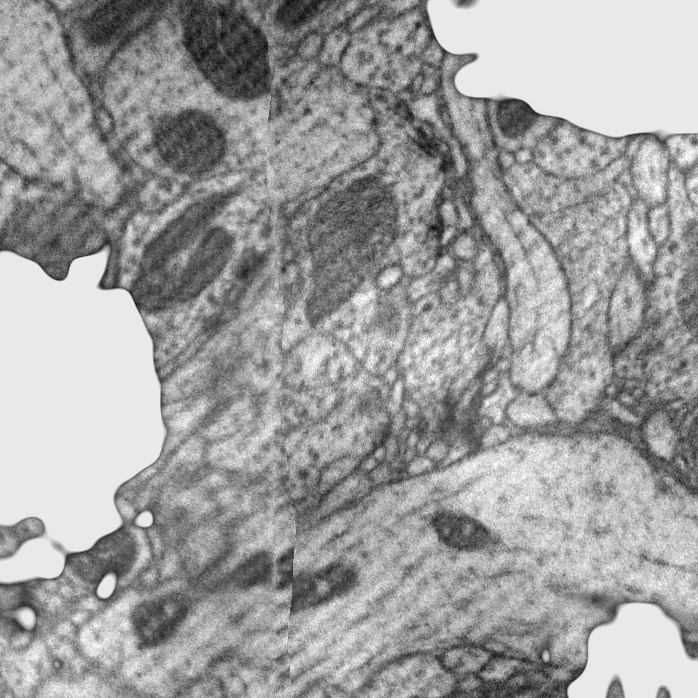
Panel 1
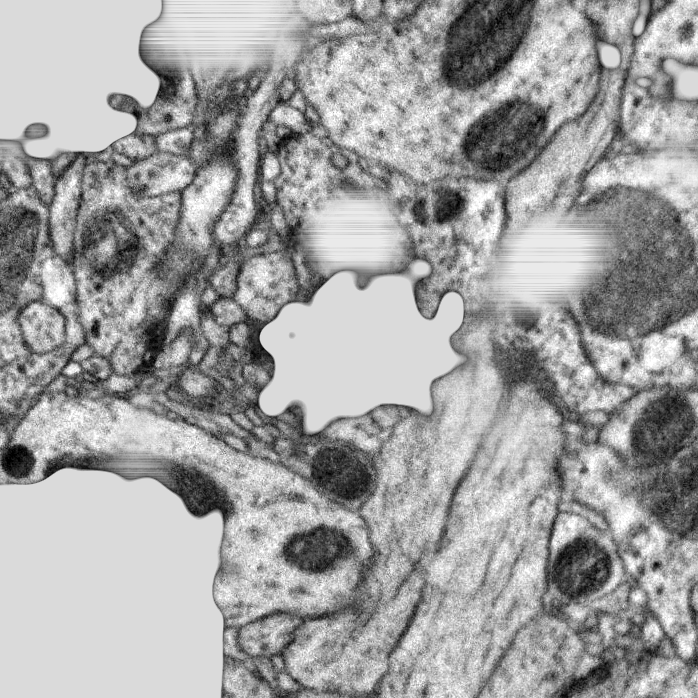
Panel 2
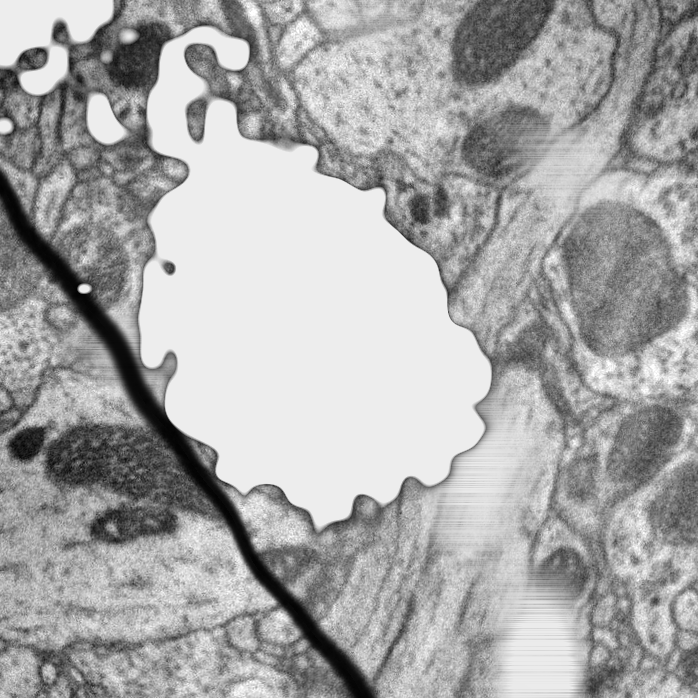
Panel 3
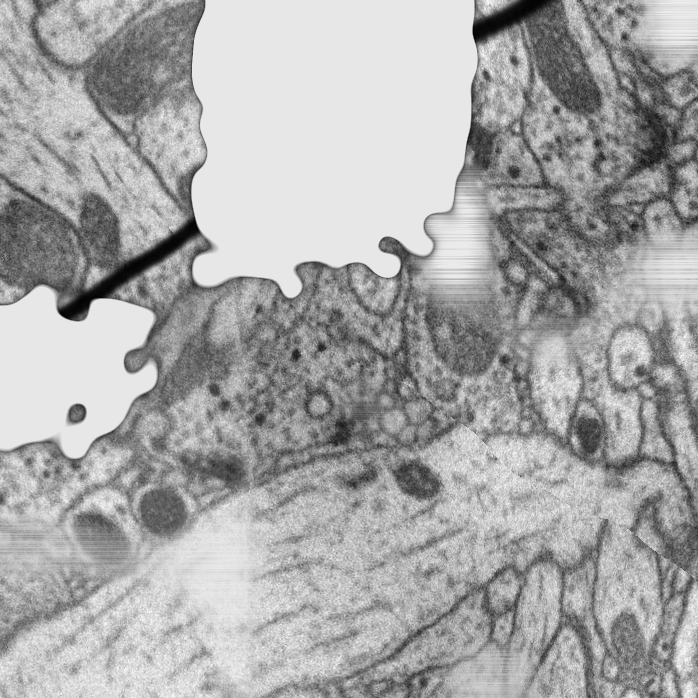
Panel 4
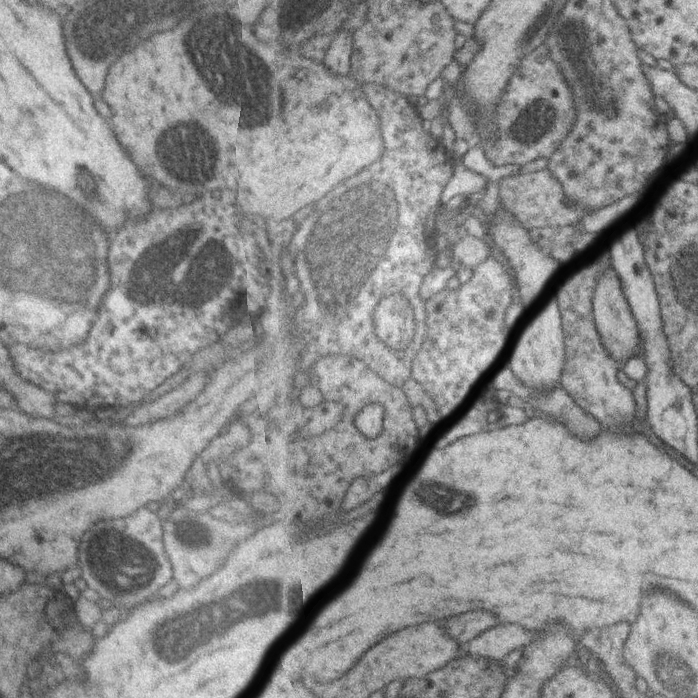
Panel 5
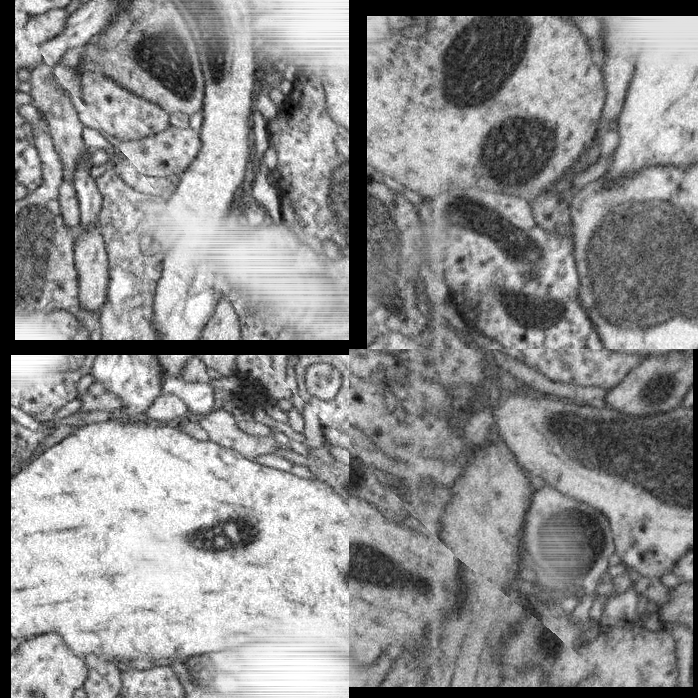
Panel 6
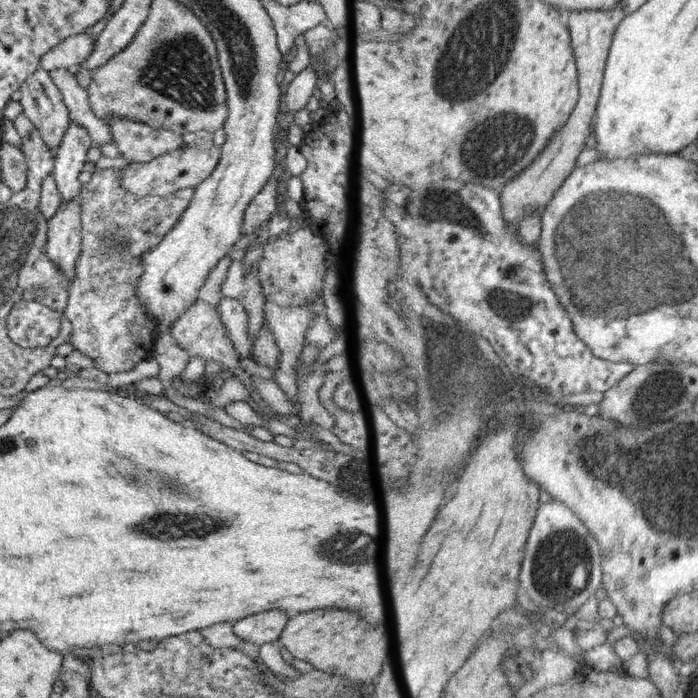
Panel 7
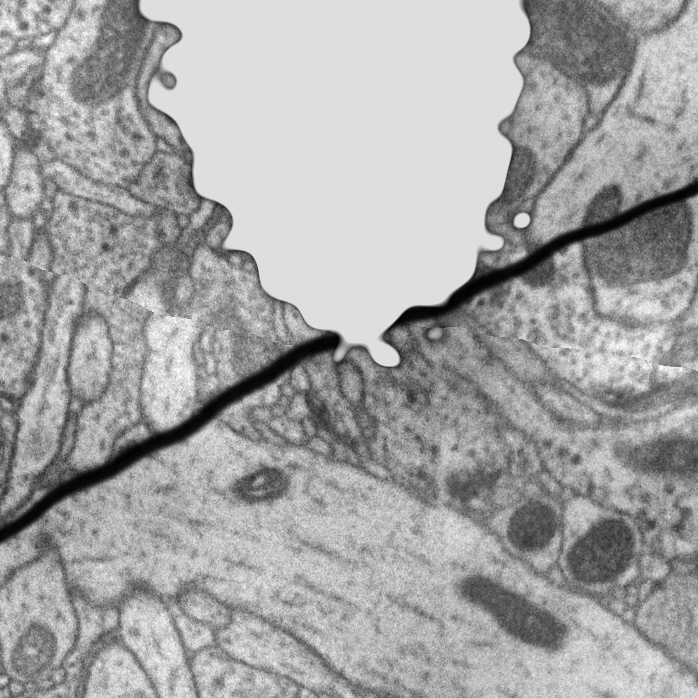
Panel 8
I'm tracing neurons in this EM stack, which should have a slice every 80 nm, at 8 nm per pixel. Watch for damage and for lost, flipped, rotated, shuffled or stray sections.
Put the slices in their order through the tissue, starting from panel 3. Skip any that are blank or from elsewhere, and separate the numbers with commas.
3, 2, 7, 6, 1, 5, 8, 4

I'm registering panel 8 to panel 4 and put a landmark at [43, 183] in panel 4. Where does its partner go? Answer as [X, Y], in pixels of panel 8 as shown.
[658, 189]

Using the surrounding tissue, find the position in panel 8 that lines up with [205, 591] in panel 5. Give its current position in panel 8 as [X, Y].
[521, 585]

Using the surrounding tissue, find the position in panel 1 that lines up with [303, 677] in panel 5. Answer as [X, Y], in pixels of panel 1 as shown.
[326, 694]

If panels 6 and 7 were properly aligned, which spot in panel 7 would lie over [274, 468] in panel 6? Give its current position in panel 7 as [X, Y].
[269, 464]

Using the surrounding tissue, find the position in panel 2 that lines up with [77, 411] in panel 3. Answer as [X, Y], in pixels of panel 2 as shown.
[60, 430]

